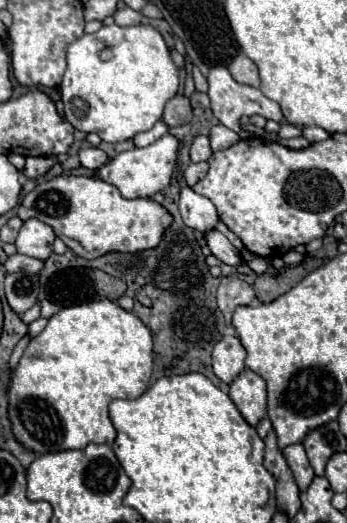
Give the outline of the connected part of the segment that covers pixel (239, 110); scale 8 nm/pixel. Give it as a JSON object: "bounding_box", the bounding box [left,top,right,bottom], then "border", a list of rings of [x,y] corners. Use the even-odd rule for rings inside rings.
{"bounding_box":[207,66,283,134],"border":[[[213,66],[207,74],[207,84],[209,84],[209,90],[207,90],[207,96],[211,100],[211,112],[213,116],[225,124],[227,128],[235,130],[237,134],[245,134],[241,128],[239,128],[239,118],[241,116],[253,116],[253,114],[259,114],[267,120],[275,120],[275,122],[281,122],[283,114],[281,114],[281,108],[279,104],[275,104],[273,100],[269,100],[267,96],[263,96],[263,92],[259,88],[253,88],[253,86],[245,86],[245,84],[239,84],[233,80],[233,76],[229,74],[229,70],[225,66]]]}

